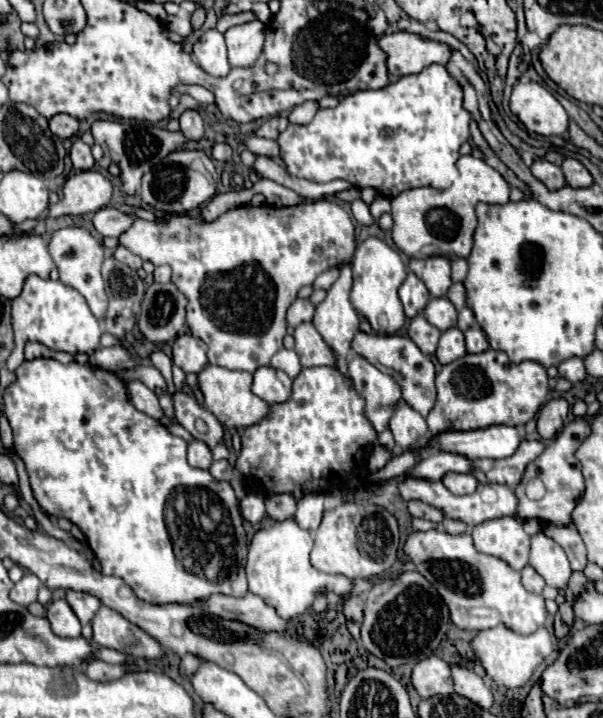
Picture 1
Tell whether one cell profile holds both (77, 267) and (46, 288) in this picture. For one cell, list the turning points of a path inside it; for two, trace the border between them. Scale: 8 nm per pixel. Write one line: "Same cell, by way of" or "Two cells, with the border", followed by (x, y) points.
Two cells, with the border (59, 280), (64, 285), (69, 285), (76, 289), (76, 291), (79, 291), (88, 304), (92, 315), (102, 323)

